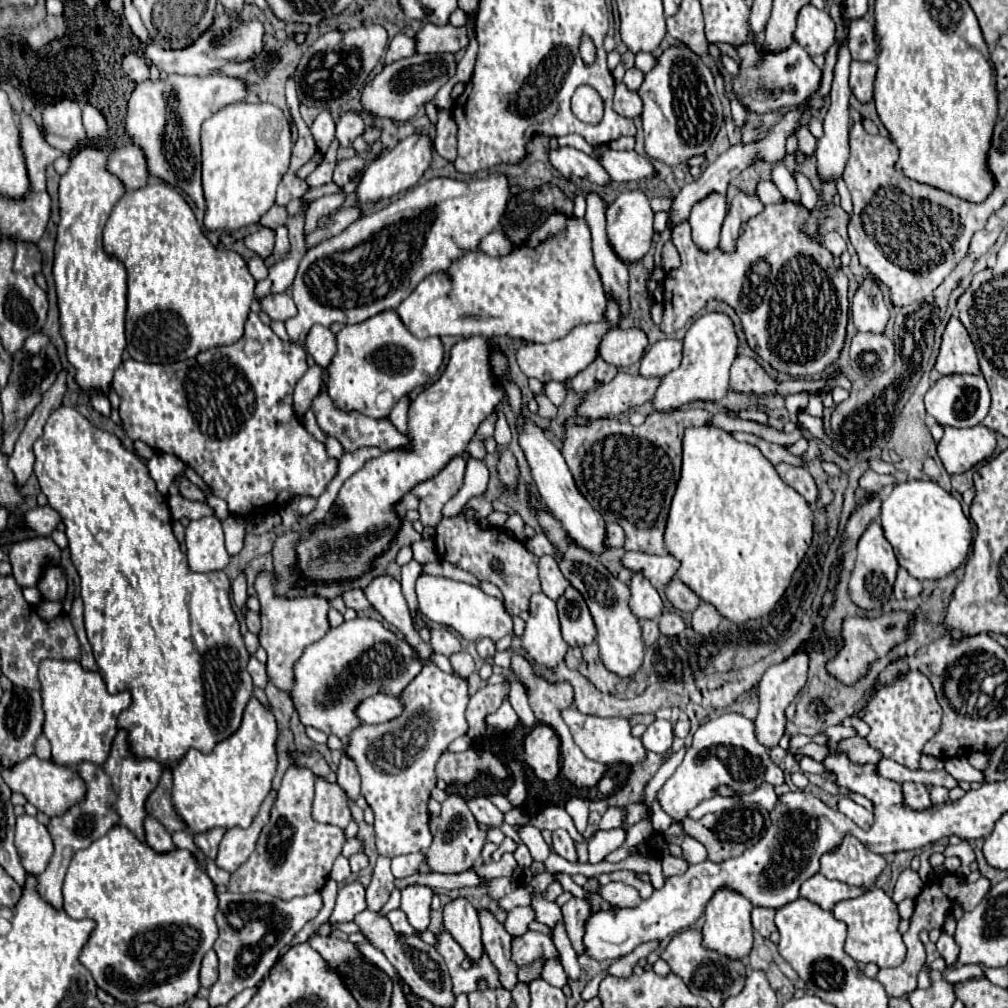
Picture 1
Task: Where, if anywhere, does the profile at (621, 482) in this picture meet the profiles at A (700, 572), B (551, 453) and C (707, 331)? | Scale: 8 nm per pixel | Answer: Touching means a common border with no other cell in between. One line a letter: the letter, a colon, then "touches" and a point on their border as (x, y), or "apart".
A: touches (676, 483)
B: touches (578, 486)
C: touches (673, 409)

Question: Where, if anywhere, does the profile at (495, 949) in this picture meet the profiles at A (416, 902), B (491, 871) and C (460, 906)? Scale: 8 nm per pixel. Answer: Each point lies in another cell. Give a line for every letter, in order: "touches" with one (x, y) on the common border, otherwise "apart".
A: apart
B: apart
C: touches (481, 931)

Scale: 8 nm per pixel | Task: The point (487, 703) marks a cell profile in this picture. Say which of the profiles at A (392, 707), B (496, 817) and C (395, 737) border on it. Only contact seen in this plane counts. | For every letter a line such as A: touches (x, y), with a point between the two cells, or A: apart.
A: apart
B: apart
C: touches (466, 718)

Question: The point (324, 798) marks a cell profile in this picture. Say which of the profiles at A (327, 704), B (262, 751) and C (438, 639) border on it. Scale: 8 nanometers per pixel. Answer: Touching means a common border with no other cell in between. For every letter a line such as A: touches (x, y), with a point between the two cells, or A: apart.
A: apart
B: apart
C: apart

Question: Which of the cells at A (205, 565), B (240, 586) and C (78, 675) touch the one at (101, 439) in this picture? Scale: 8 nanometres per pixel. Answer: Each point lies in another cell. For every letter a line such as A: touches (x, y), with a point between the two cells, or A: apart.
A: touches (201, 572)
B: touches (231, 590)
C: touches (115, 693)

